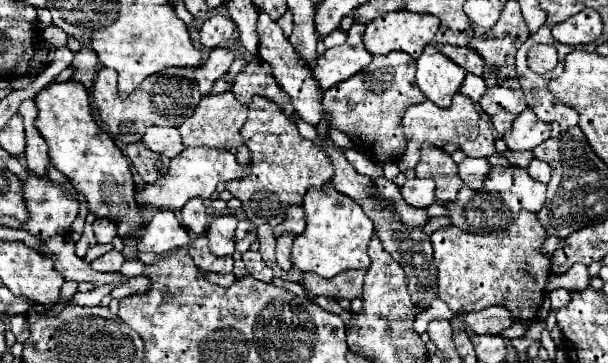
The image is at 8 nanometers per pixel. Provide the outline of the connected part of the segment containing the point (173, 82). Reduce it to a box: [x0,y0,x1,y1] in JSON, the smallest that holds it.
[92,68,200,144]

